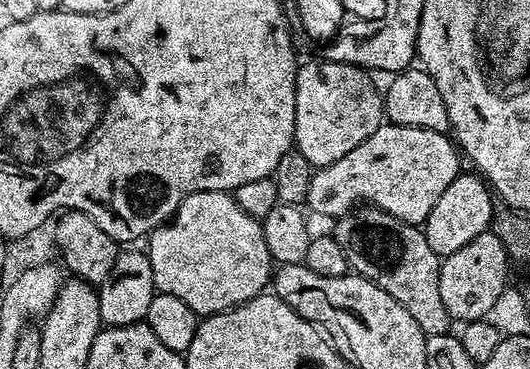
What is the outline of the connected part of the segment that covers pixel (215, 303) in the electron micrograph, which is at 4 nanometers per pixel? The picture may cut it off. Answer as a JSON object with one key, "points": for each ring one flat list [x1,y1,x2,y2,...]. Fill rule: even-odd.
{"points":[[229,192,187,193,174,216,157,226,148,241,155,290,176,295,199,318,243,305,271,284,272,262,261,220,248,215]]}

